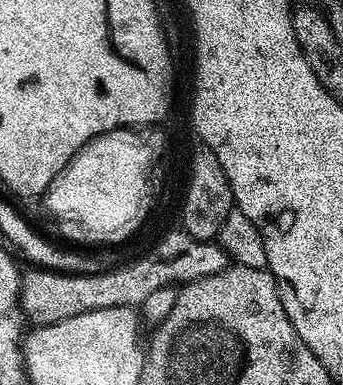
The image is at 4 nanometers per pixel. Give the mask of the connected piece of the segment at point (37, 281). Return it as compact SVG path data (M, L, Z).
M201 240L204 248L192 248L192 252L183 251L179 255L180 260L172 260L172 264L139 264L137 259L133 259L132 263L136 268L132 267L130 262L124 264L128 272L120 271L118 266L91 274L65 274L51 270L25 271L22 276L22 307L29 321L37 320L35 323L43 326L103 308L140 306L144 299L161 285L201 280L229 268L229 255L219 243L215 248L208 248L211 242Z

